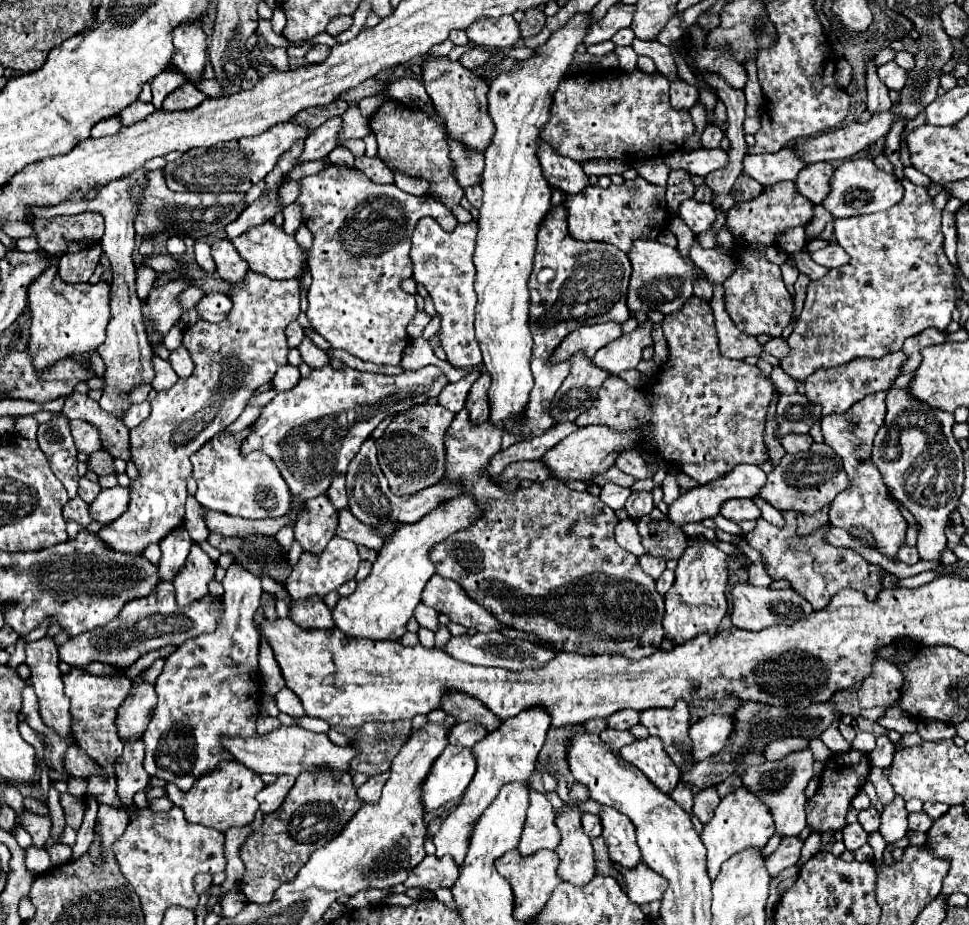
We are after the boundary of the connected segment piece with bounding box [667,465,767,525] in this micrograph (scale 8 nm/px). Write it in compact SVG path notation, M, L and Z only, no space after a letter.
M737 465L733 471L713 479L711 483L705 483L705 485L697 485L693 489L689 489L685 495L681 495L673 505L669 505L669 513L667 517L675 523L675 525L683 525L683 523L689 523L689 521L703 521L707 517L713 517L719 513L719 507L723 501L727 499L735 499L735 497L755 497L759 493L759 489L763 487L765 483L765 473L759 471L757 465Z

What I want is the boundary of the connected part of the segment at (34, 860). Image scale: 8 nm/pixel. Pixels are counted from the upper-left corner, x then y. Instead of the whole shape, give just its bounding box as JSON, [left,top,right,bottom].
[25,847,53,873]

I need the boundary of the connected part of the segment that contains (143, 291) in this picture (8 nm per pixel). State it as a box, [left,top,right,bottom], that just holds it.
[137,267,157,299]

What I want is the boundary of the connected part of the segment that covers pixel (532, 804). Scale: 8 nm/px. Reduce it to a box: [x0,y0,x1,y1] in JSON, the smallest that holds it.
[517,785,561,857]

